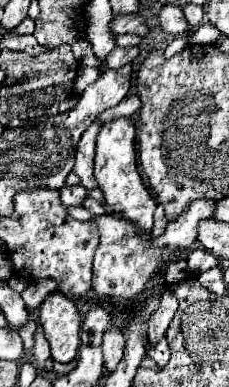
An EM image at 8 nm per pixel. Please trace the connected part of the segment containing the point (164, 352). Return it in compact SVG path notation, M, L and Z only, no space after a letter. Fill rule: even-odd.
M163 337L158 341L156 347L150 347L148 349L148 355L154 359L160 368L166 366L170 359L170 347L167 339Z

